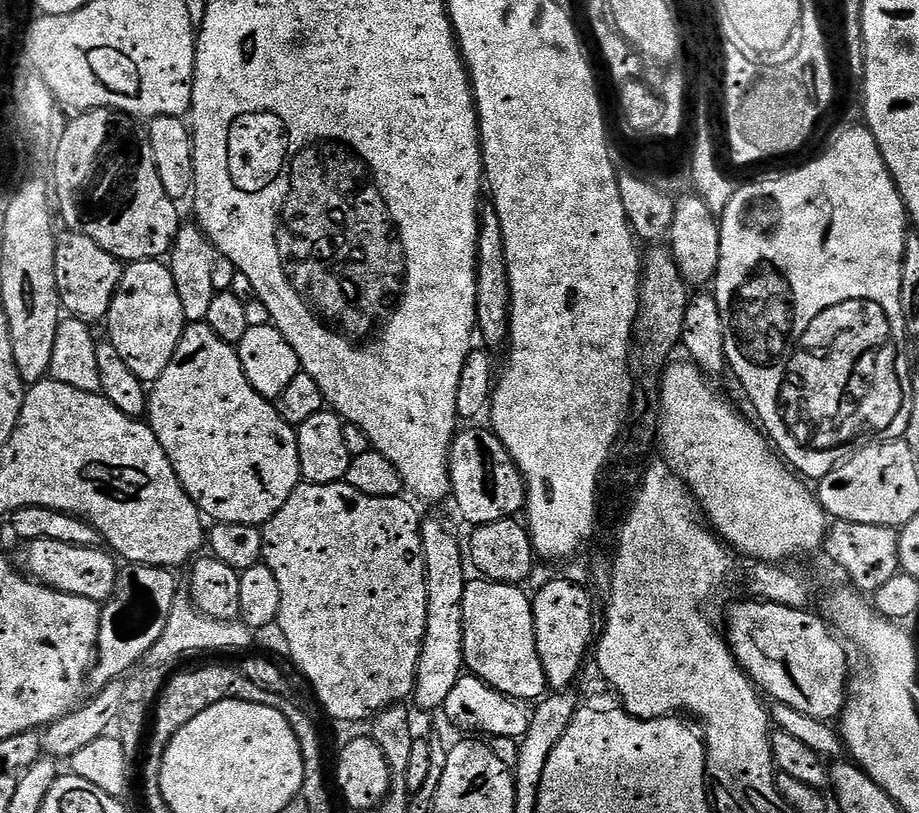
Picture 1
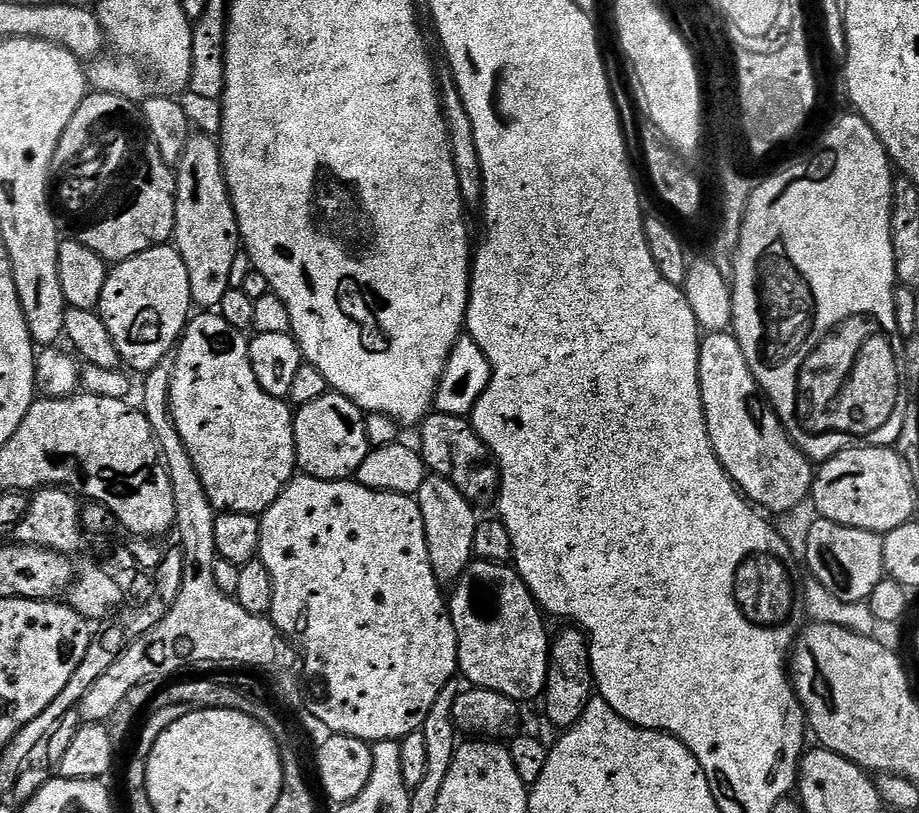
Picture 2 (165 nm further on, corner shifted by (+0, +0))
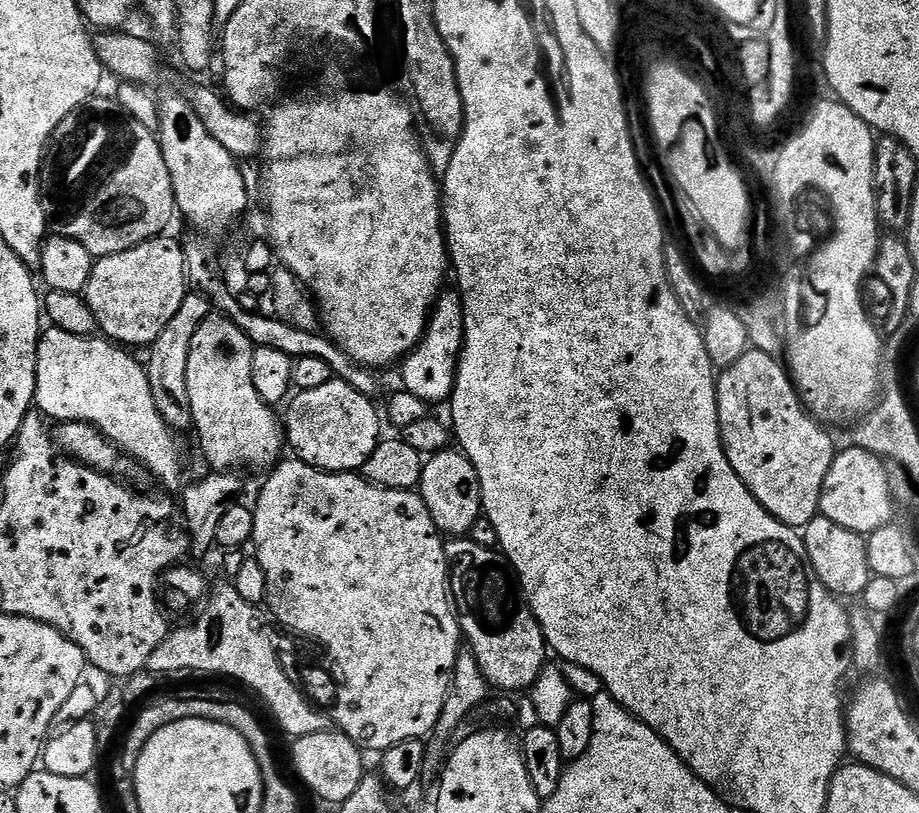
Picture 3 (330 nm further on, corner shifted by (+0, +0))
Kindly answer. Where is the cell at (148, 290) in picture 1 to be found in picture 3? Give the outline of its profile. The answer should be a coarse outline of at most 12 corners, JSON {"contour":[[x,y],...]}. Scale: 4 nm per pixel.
{"contour":[[181,241],[99,257],[82,293],[99,331],[151,345],[186,295]]}

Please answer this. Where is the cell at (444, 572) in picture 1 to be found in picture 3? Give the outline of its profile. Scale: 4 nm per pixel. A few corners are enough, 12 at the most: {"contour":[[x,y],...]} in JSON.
{"contour":[[433,452],[418,491],[448,538],[482,516],[480,479],[463,452]]}

